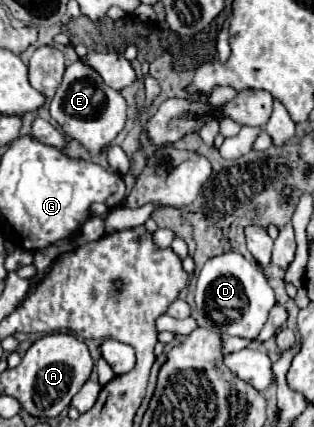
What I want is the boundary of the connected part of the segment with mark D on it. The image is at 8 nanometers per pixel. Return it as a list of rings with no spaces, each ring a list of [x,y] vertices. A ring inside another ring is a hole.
[[[225,252],[207,260],[203,270],[199,272],[195,304],[199,316],[207,324],[213,322],[215,330],[219,330],[221,334],[255,340],[267,320],[269,310],[275,306],[275,294],[263,270],[255,262],[245,260],[239,252]]]

